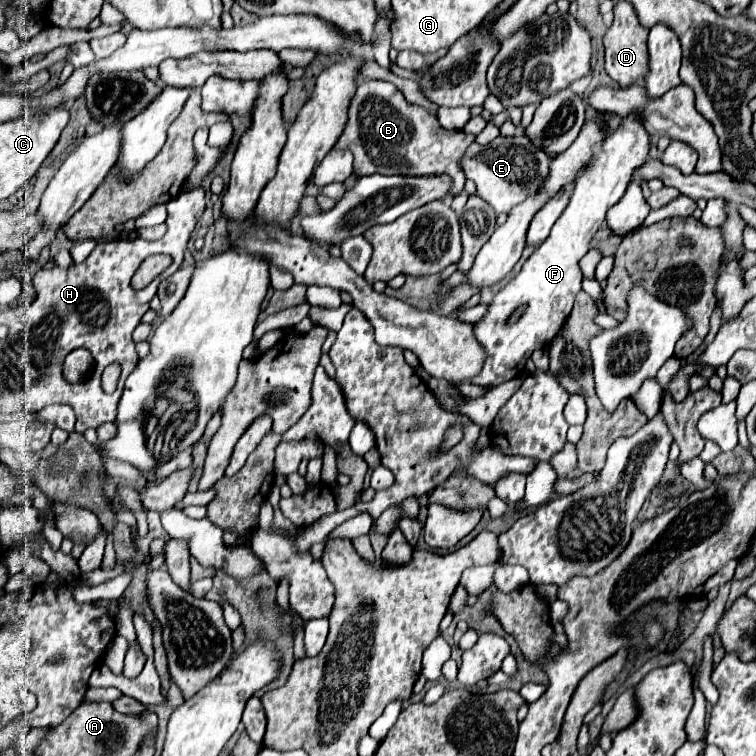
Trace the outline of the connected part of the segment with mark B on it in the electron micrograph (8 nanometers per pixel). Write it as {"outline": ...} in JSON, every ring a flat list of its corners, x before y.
{"outline":[[367,80,357,88,357,94,349,106,349,122,337,140,335,148,349,148,355,156,353,174,357,178,383,174,383,176,449,176,451,188,449,198,463,192,465,176,459,172,459,156,467,150,467,144,475,140,467,132,447,132,439,128,435,114,419,104,411,104,403,94,389,82]]}

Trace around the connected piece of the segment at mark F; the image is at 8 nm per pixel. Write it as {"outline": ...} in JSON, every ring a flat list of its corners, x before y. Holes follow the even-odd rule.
{"outline":[[641,112,623,116,619,128,607,136,597,156,577,178,571,204,555,222,549,238,535,248,519,274,515,274,507,286,495,294,485,316,475,322,475,338,485,348,487,358,481,372,471,378,471,384,485,388,499,386,501,382,507,382,525,370,525,362,531,358,535,348,539,350,549,346,553,336,567,320,575,294,581,290,583,274,579,270,579,260,589,252,593,234,605,222,607,210,623,198,633,172,647,162,651,144,653,140,643,126],[519,306,525,306,525,310,513,324,509,324,511,314]]}

